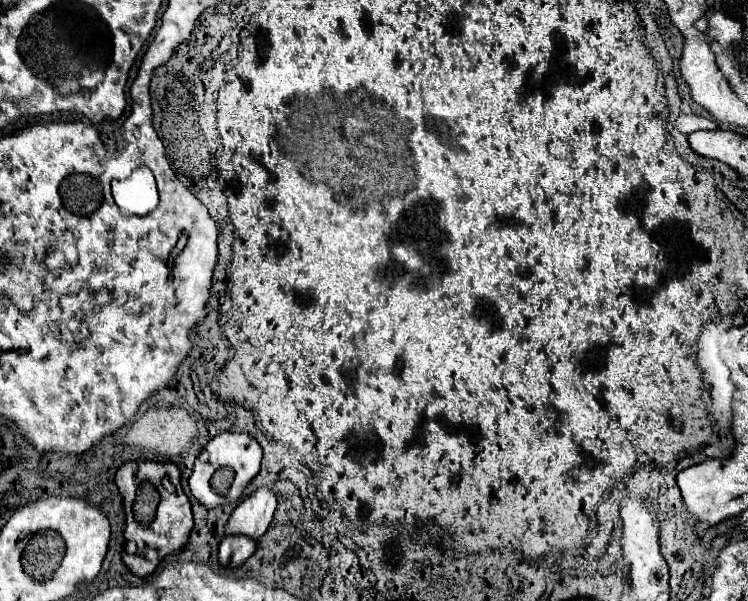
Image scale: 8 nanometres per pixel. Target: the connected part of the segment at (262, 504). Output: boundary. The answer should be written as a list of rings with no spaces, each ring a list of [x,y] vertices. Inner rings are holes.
[[[260,488],[242,500],[232,512],[228,524],[224,526],[224,534],[242,534],[252,540],[260,540],[270,526],[272,514],[276,510],[276,496],[270,488]]]

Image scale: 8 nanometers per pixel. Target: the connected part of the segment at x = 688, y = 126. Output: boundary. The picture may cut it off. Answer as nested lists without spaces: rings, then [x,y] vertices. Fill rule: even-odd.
[[[680,114],[676,118],[676,128],[684,134],[692,134],[698,130],[714,130],[718,124],[712,118],[704,118],[704,116],[696,116],[696,114]]]

